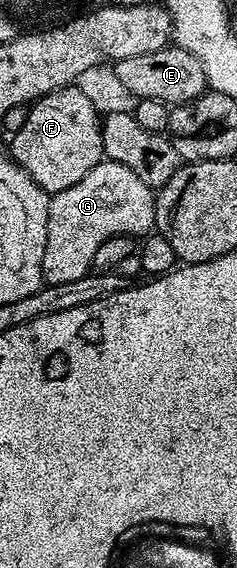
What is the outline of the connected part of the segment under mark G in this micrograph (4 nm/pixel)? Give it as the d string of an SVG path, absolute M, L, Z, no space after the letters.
M100 161L81 183L50 194L47 242L43 256L43 279L48 285L70 283L92 272L93 255L105 239L125 235L136 239L155 229L156 190L129 167L116 161Z

